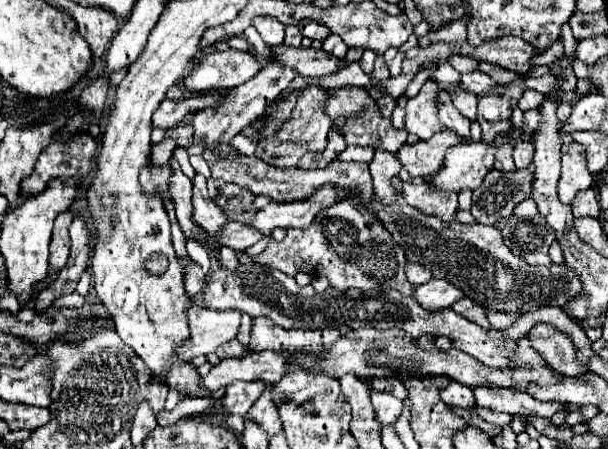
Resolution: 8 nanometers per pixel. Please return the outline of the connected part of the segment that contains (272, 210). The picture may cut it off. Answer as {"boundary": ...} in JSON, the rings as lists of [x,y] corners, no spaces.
{"boundary":[[[322,186],[312,198],[298,202],[270,202],[264,210],[258,210],[248,224],[260,234],[272,234],[276,228],[306,228],[320,210],[332,206],[332,202],[344,200],[348,194],[340,194],[334,186]]]}

